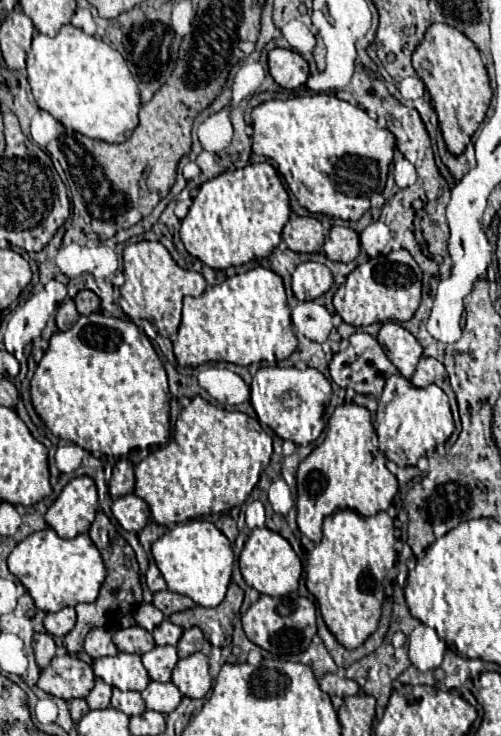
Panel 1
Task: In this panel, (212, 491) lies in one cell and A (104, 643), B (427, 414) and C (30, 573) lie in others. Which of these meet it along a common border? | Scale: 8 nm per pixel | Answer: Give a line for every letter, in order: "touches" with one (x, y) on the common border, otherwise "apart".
A: apart
B: apart
C: apart

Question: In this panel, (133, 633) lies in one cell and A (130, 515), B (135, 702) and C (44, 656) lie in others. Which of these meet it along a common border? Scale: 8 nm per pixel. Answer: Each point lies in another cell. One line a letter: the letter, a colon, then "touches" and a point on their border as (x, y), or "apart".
A: apart
B: apart
C: apart

